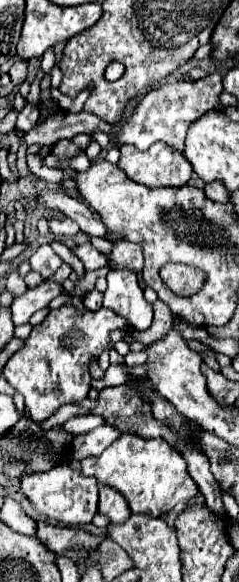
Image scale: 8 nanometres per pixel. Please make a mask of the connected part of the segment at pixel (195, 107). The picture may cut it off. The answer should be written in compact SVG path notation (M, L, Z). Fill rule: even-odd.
M212 73L204 79L198 81L176 81L176 83L166 83L160 85L156 89L150 89L136 105L134 113L124 119L122 127L118 127L116 137L114 137L114 145L134 145L138 149L148 149L152 143L162 141L168 147L176 149L176 151L184 151L184 139L186 139L186 131L188 127L198 121L204 113L208 113L210 109L218 109L220 107L220 93L222 93L222 75L220 73Z

